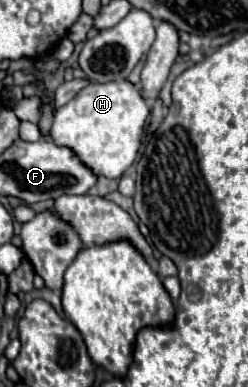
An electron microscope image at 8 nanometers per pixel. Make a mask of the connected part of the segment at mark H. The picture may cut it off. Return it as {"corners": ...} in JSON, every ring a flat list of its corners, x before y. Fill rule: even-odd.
{"corners":[[129,80,89,84,71,102,55,112,51,136,55,144,69,146,95,174,121,178,123,172,135,162,135,156,141,148,149,112,151,110,141,90]]}

